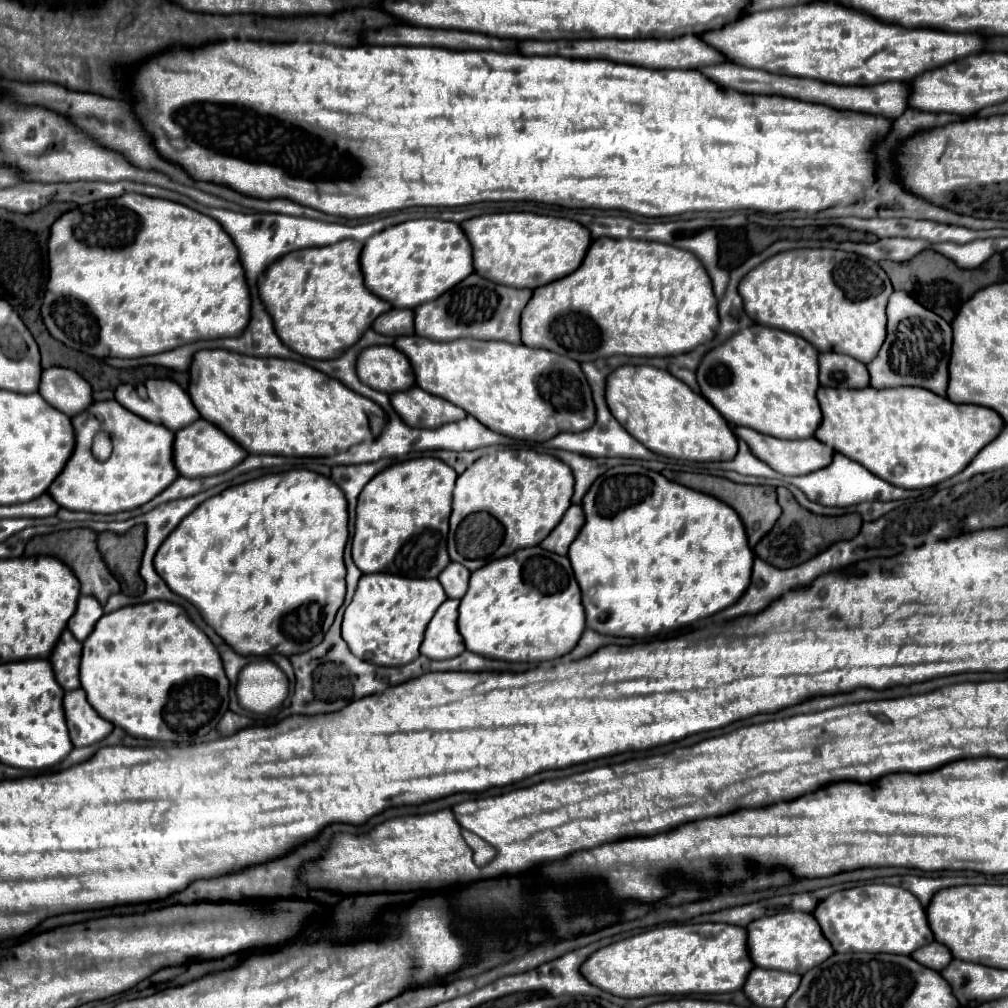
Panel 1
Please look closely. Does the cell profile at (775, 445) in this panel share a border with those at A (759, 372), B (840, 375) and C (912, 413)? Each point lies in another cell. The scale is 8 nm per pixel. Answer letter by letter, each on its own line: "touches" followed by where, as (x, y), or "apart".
A: touches (773, 435)
B: apart
C: touches (825, 443)

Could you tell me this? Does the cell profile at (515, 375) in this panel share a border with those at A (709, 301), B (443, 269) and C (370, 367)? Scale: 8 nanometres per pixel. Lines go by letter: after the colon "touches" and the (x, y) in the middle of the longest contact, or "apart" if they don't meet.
A: touches (551, 351)
B: apart
C: touches (409, 360)

